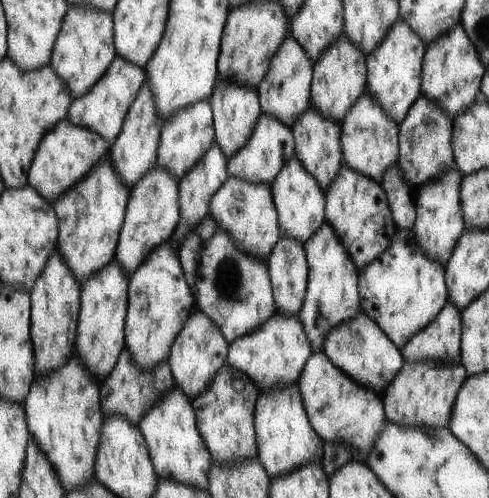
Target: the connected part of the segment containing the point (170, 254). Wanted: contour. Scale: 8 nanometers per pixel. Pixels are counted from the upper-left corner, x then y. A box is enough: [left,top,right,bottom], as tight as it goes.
[125,239,194,368]

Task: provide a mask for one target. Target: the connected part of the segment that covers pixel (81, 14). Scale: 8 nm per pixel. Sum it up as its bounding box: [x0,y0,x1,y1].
[50,6,116,100]

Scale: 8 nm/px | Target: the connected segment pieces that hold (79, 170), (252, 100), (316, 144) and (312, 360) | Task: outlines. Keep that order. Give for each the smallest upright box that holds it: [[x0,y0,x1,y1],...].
[[28,118,111,204],[209,82,261,160],[291,105,343,194],[298,352,386,464]]

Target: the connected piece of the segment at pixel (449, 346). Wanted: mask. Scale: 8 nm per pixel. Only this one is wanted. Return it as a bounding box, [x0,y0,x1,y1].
[399,298,461,364]

